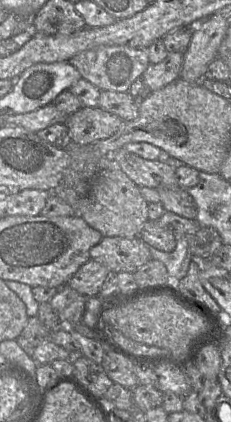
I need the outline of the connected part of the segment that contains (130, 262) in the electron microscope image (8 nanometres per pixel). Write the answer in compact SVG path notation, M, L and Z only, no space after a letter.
M139 236L135 238L103 237L98 244L90 249L90 258L106 266L112 273L135 272L152 259L149 245Z

